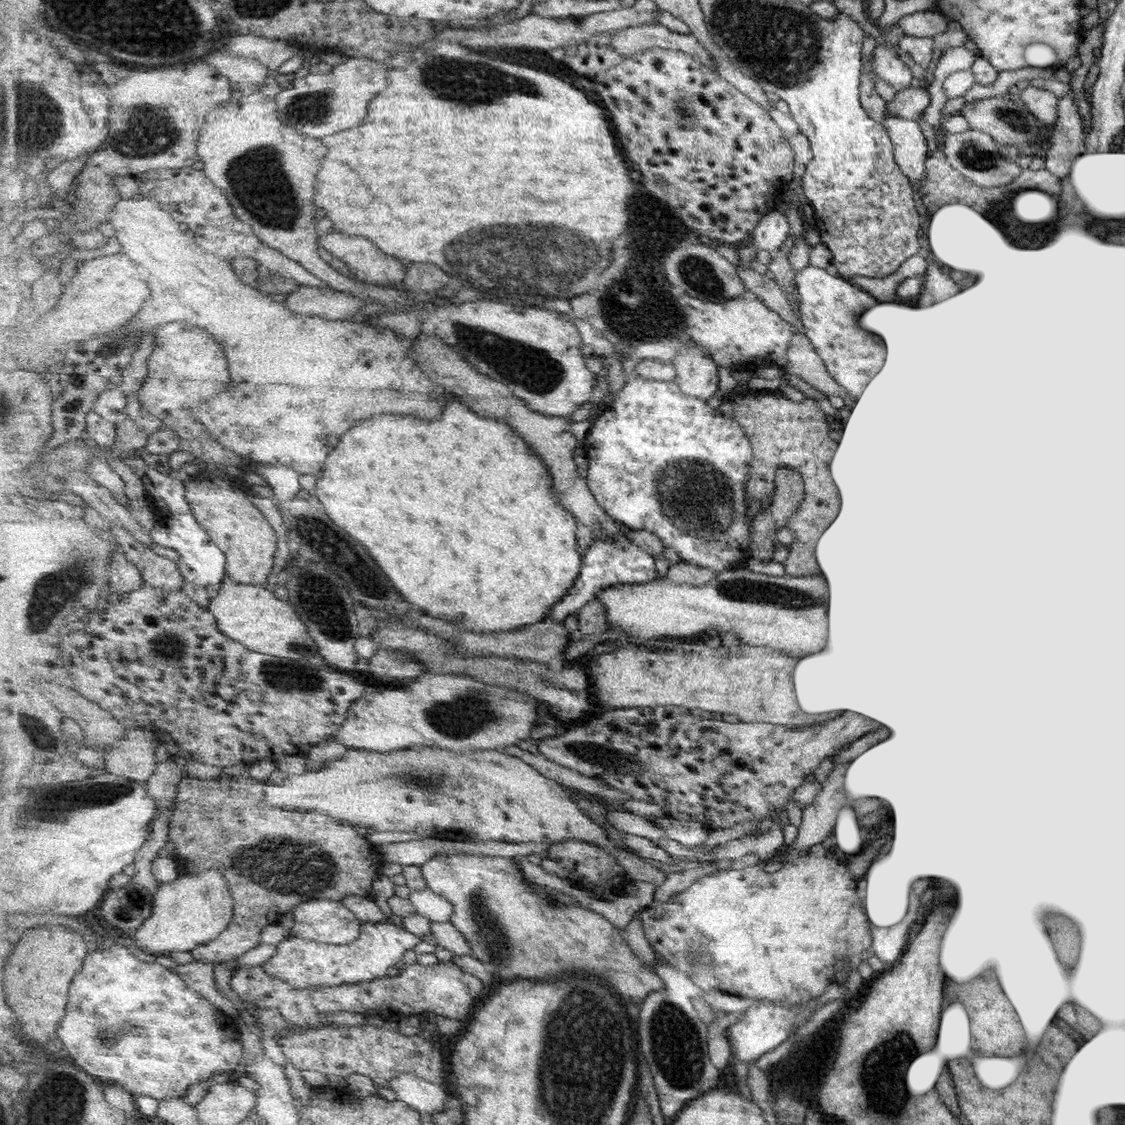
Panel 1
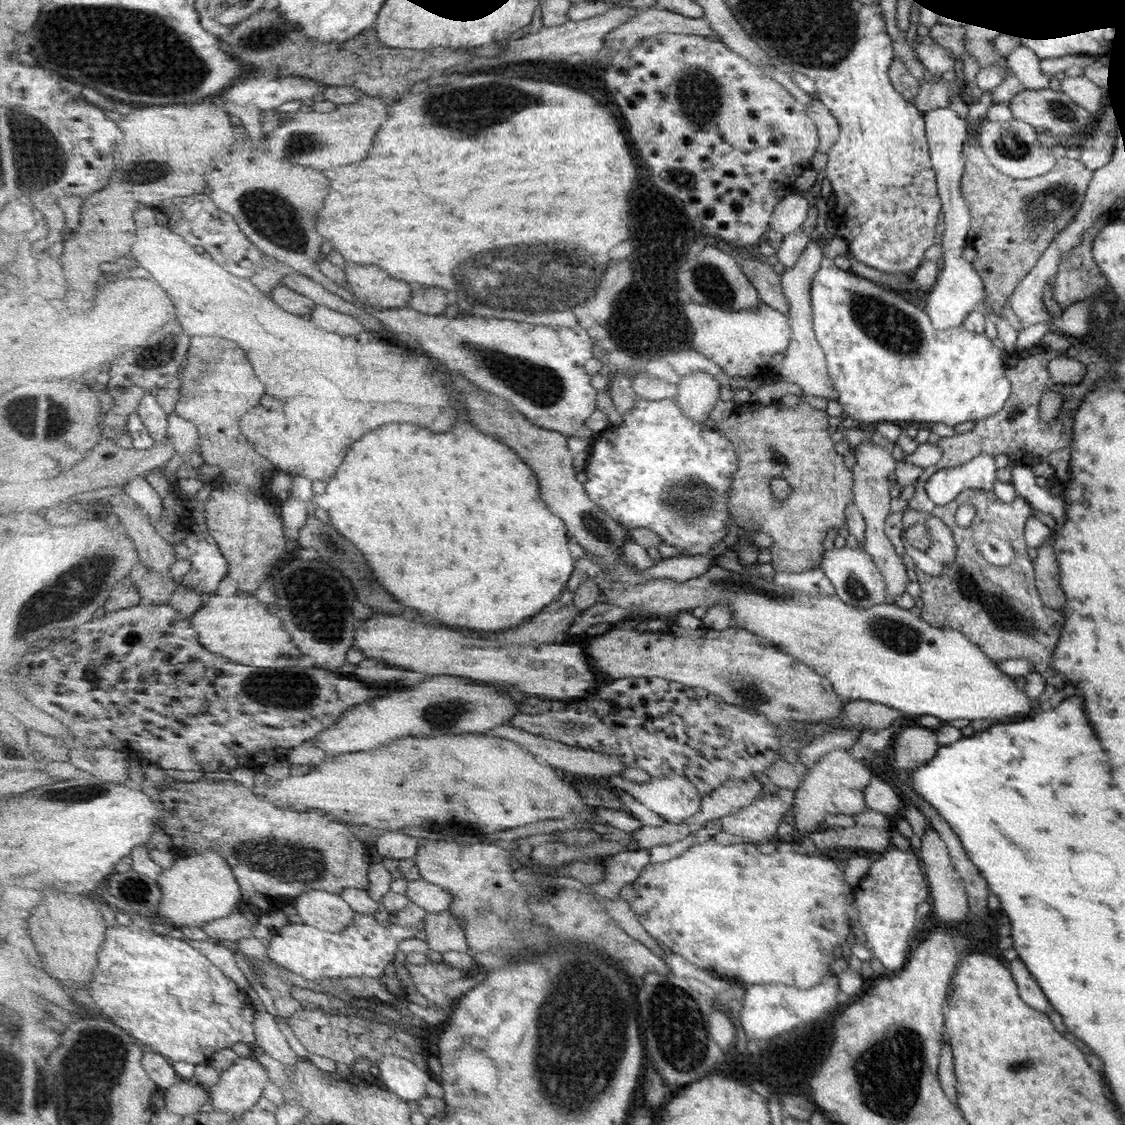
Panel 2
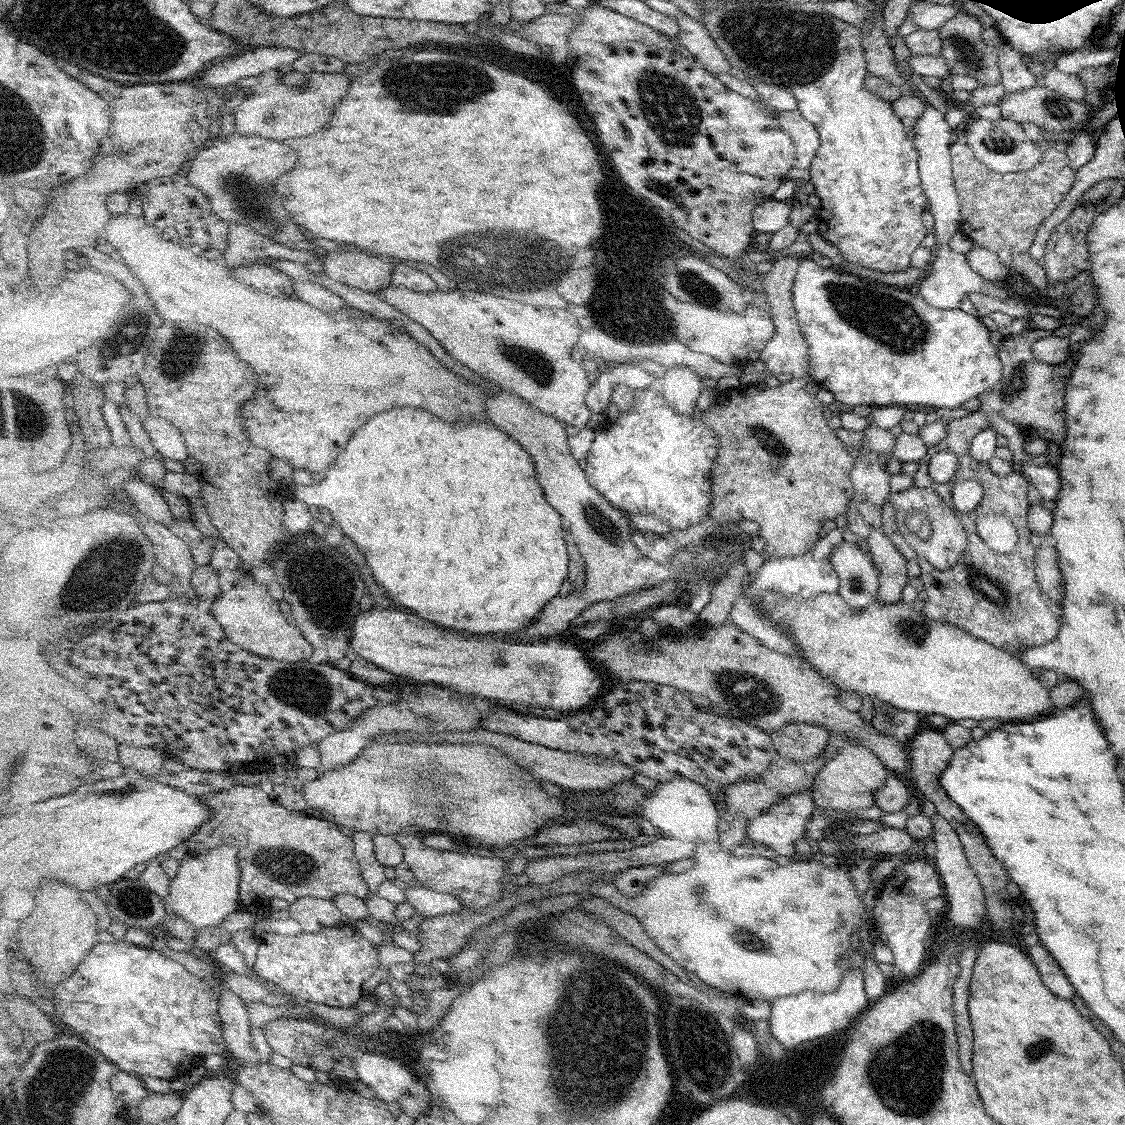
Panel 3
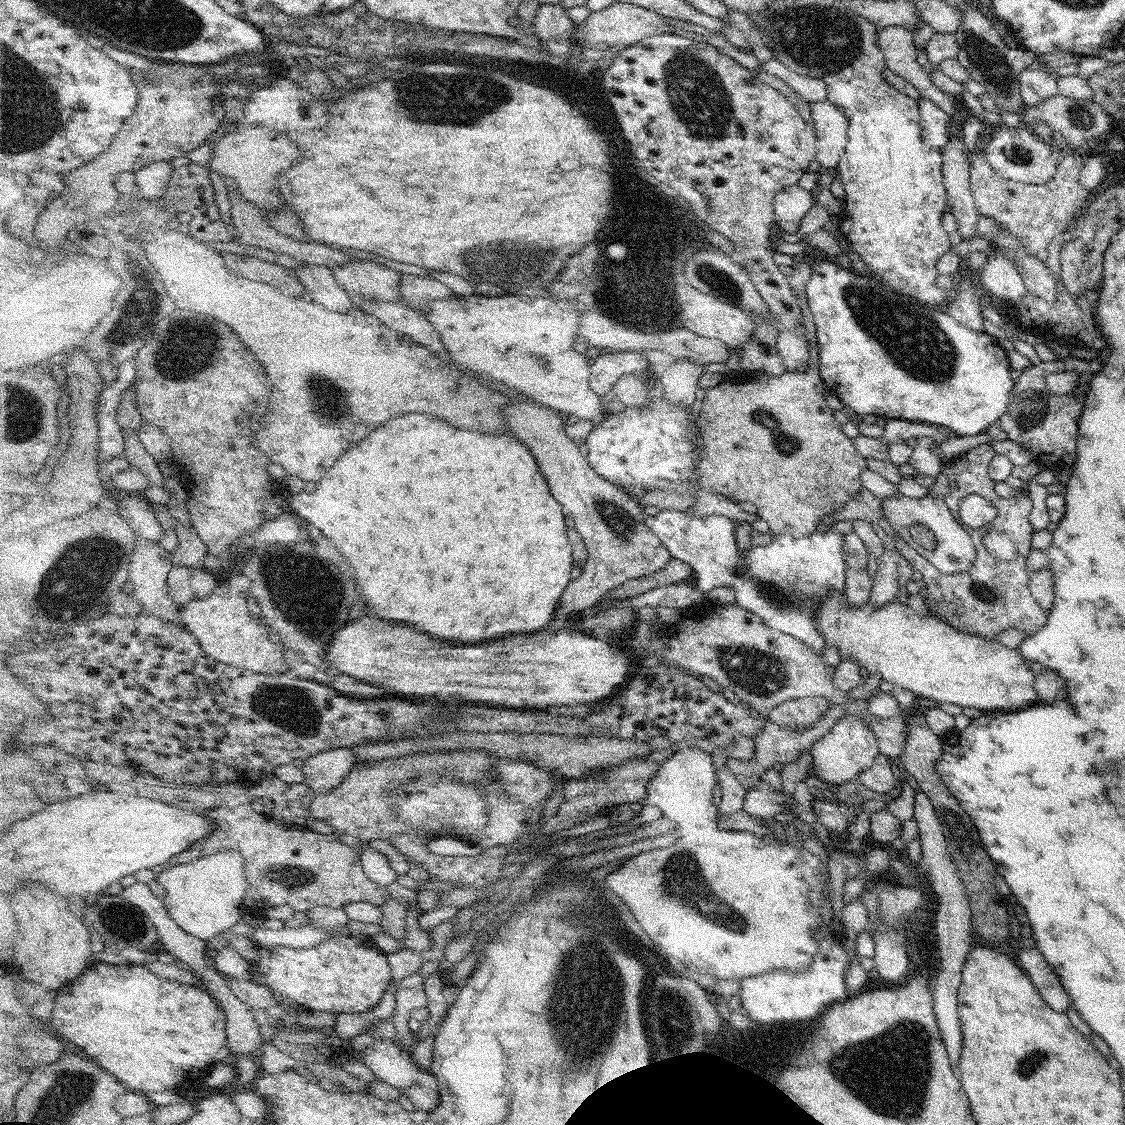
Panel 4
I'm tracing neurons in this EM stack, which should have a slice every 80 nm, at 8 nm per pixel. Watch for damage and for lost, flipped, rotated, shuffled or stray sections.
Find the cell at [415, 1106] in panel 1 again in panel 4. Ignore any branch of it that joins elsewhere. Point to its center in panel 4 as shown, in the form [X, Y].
[386, 1059]

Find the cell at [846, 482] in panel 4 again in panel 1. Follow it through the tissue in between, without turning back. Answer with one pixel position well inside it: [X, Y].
[787, 433]

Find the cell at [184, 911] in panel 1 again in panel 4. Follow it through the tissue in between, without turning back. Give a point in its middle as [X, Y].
[205, 895]

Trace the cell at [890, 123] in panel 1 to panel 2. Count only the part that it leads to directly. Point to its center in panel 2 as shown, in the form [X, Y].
[958, 291]

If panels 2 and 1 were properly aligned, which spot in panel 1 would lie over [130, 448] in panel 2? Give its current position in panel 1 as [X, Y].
[90, 440]

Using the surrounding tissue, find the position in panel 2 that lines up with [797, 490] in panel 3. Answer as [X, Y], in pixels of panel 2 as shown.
[803, 505]

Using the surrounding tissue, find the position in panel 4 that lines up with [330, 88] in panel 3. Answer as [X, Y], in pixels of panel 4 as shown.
[348, 90]

